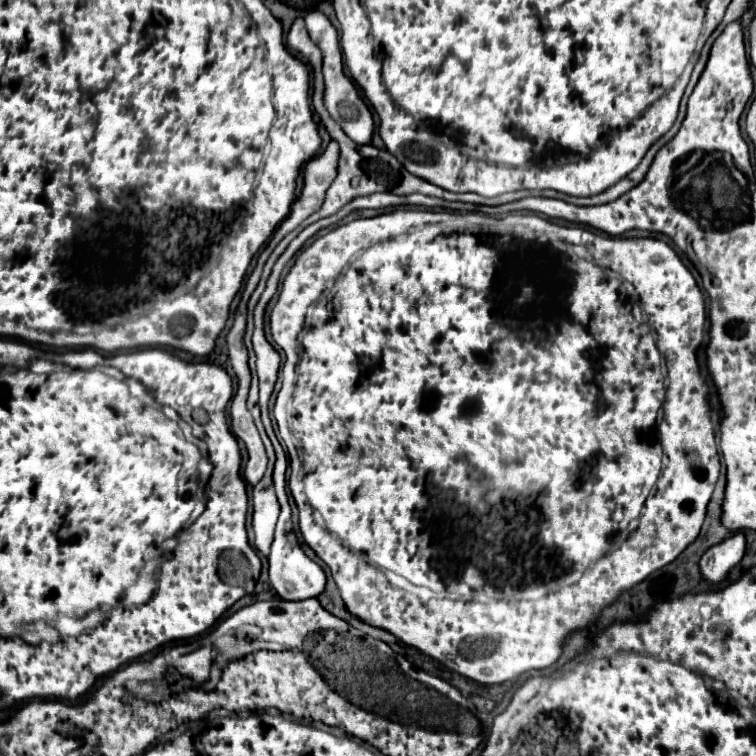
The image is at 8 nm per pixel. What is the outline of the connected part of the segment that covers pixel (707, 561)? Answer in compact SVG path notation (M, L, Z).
M732 534L724 542L708 548L700 558L700 576L710 584L720 584L726 580L730 570L742 560L744 556L744 534Z

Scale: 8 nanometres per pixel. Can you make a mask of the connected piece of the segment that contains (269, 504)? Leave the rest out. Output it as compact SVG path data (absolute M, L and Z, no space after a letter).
M268 466L264 478L252 488L252 532L254 532L254 546L262 556L268 556L270 544L274 538L274 526L280 514L278 500L274 494L272 484L272 470Z

